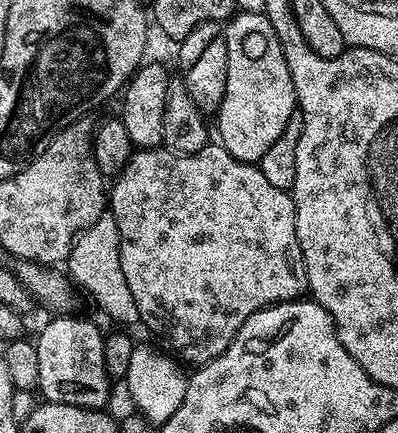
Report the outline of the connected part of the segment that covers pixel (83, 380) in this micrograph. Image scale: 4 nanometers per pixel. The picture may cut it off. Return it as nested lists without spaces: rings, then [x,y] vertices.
[[[63,313],[51,320],[39,331],[39,339],[34,340],[37,349],[37,362],[39,365],[38,394],[49,403],[60,403],[61,405],[77,405],[85,409],[103,409],[108,405],[107,398],[111,395],[112,380],[107,378],[105,369],[105,357],[103,353],[104,332],[99,331],[95,323],[87,319],[74,319],[74,314]]]

